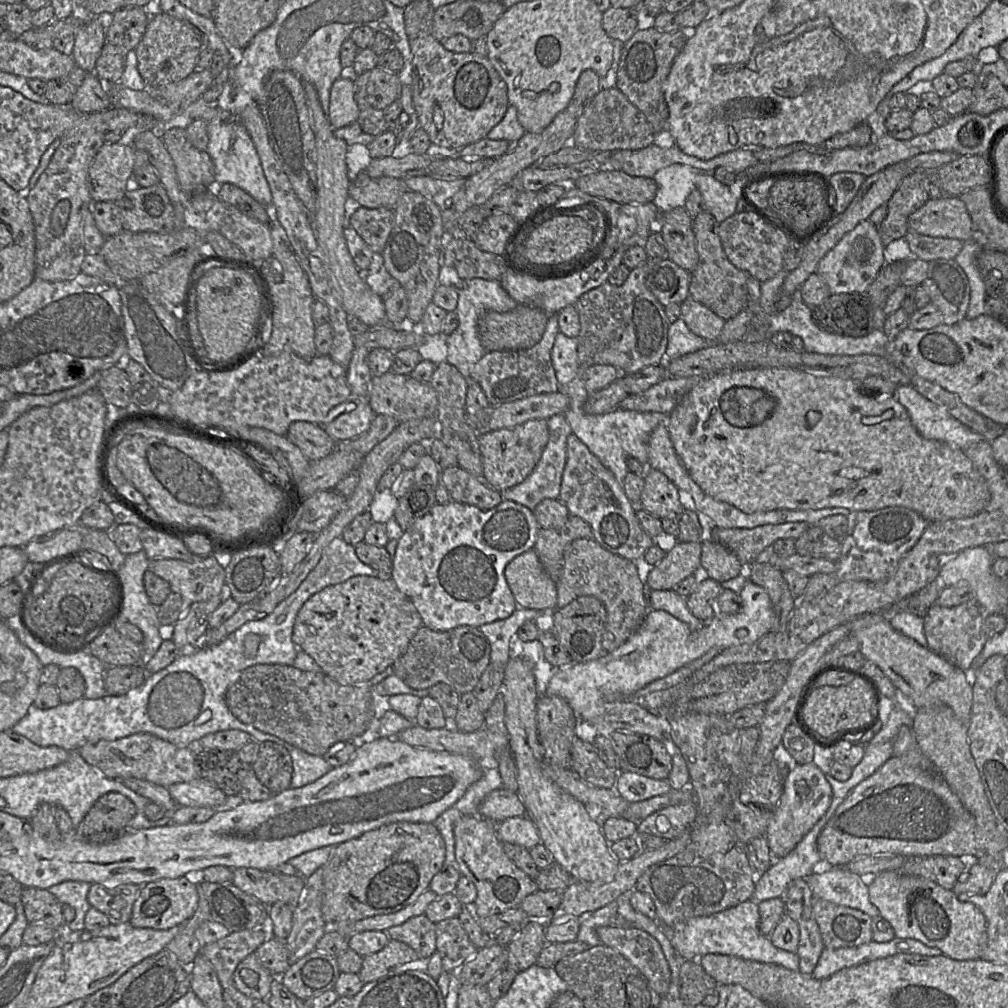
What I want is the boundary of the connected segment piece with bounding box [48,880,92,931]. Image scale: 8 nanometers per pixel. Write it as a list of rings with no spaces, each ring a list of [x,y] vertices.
[[[63,881],[48,888],[61,903],[69,904],[75,909],[75,918],[68,923],[71,930],[85,929],[85,915],[92,907],[88,901],[91,884],[84,881]]]

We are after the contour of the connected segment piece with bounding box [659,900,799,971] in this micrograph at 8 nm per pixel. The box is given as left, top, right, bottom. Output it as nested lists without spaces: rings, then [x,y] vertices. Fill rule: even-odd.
[[[747,900],[715,914],[690,918],[674,927],[667,927],[661,922],[659,926],[684,960],[697,960],[706,954],[722,954],[799,971],[798,955],[775,947],[768,936],[761,934],[759,920],[758,905]]]

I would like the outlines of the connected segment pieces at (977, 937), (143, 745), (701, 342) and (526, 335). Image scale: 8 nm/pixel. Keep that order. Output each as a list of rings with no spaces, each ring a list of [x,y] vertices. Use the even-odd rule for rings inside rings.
[[[899,871],[881,872],[869,880],[868,886],[871,903],[890,923],[895,937],[918,940],[954,960],[981,958],[988,941],[987,923],[974,904],[960,901],[952,890],[930,880],[903,875]]]
[[[137,733],[114,741],[99,740],[77,749],[81,757],[113,780],[137,778],[168,788],[199,779],[194,758],[195,747],[178,747],[149,733]]]
[[[682,319],[670,324],[668,329],[668,343],[666,360],[672,360],[688,353],[710,347],[716,342],[710,342],[690,331]]]
[[[524,304],[499,313],[486,311],[478,319],[478,336],[484,350],[517,351],[536,345],[548,322],[543,310]]]

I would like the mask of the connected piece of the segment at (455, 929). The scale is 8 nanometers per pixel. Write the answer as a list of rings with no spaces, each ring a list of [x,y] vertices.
[[[457,917],[437,922],[435,927],[436,951],[440,954],[443,971],[456,973],[478,949],[470,941]]]

